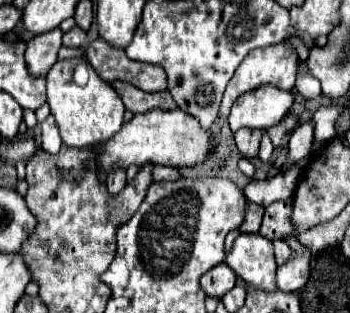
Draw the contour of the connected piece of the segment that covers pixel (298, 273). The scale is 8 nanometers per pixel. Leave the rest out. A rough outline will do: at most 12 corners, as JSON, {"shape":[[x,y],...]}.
{"shape":[[293,253],[277,267],[277,287],[299,291],[309,279],[307,255]]}

